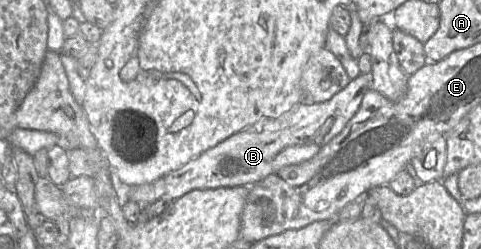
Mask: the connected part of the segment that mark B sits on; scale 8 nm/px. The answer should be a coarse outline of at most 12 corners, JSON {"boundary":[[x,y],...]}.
{"boundary":[[360,73],[296,103],[179,169],[131,186],[143,208],[193,190],[252,186],[305,162],[345,128]]}

